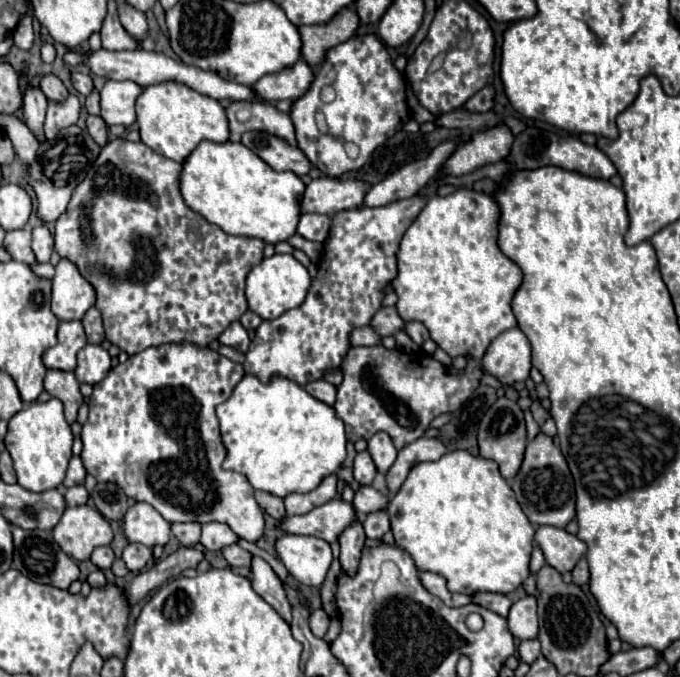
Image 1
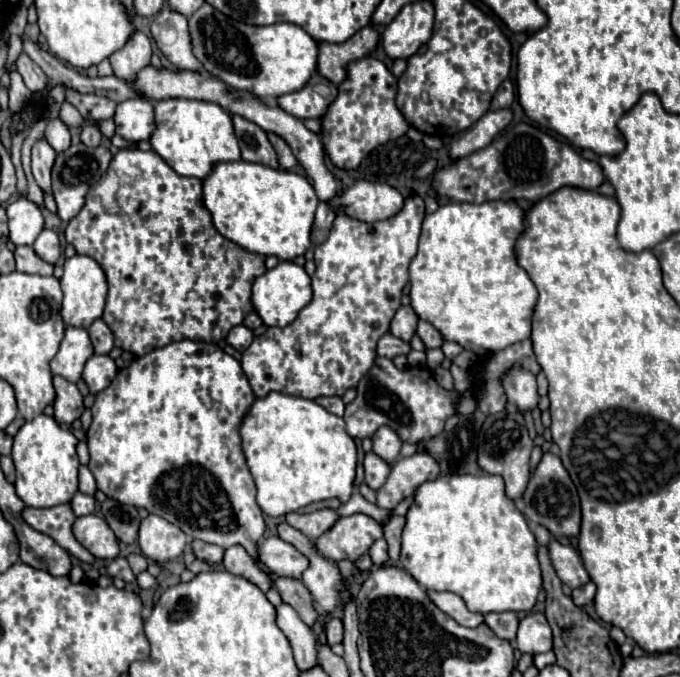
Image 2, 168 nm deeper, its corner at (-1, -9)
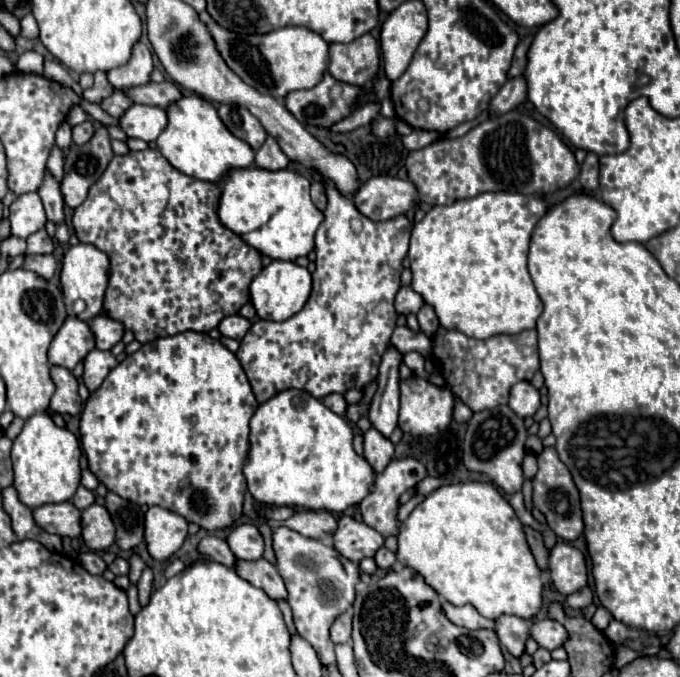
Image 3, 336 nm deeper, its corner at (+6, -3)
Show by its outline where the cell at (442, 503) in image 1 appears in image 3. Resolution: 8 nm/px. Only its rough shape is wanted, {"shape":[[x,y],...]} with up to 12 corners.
{"shape":[[489,482],[437,488],[397,560],[491,620],[541,608],[541,570]]}

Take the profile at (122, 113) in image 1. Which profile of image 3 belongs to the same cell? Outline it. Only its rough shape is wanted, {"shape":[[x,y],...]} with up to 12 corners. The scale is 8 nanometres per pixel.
{"shape":[[133,104],[119,118],[129,138],[157,140],[167,114],[157,106]]}

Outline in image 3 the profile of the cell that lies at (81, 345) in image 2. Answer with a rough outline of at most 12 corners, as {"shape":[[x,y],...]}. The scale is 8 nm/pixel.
{"shape":[[67,318],[49,362],[73,370],[95,348],[87,322]]}

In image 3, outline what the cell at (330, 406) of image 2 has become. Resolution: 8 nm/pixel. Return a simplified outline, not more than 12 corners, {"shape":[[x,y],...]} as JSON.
{"shape":[[329,394],[323,398],[323,404],[337,412],[345,414],[347,402],[341,394]]}

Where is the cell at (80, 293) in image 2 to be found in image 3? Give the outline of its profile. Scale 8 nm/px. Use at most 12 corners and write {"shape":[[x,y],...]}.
{"shape":[[95,246],[67,248],[61,288],[69,316],[101,312],[109,258]]}

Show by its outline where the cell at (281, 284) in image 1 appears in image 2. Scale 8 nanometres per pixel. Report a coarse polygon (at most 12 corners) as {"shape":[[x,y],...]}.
{"shape":[[280,262],[254,280],[266,326],[288,326],[312,300],[310,276]]}

